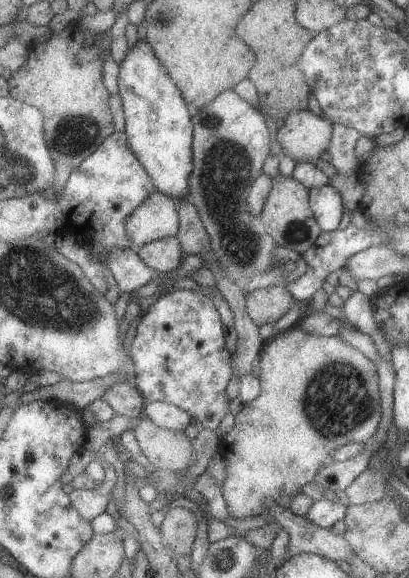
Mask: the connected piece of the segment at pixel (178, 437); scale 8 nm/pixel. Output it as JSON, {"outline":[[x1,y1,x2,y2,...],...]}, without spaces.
{"outline":[[146,415,132,429,142,453,155,469,181,472,188,468,192,451,184,432,160,427]]}

